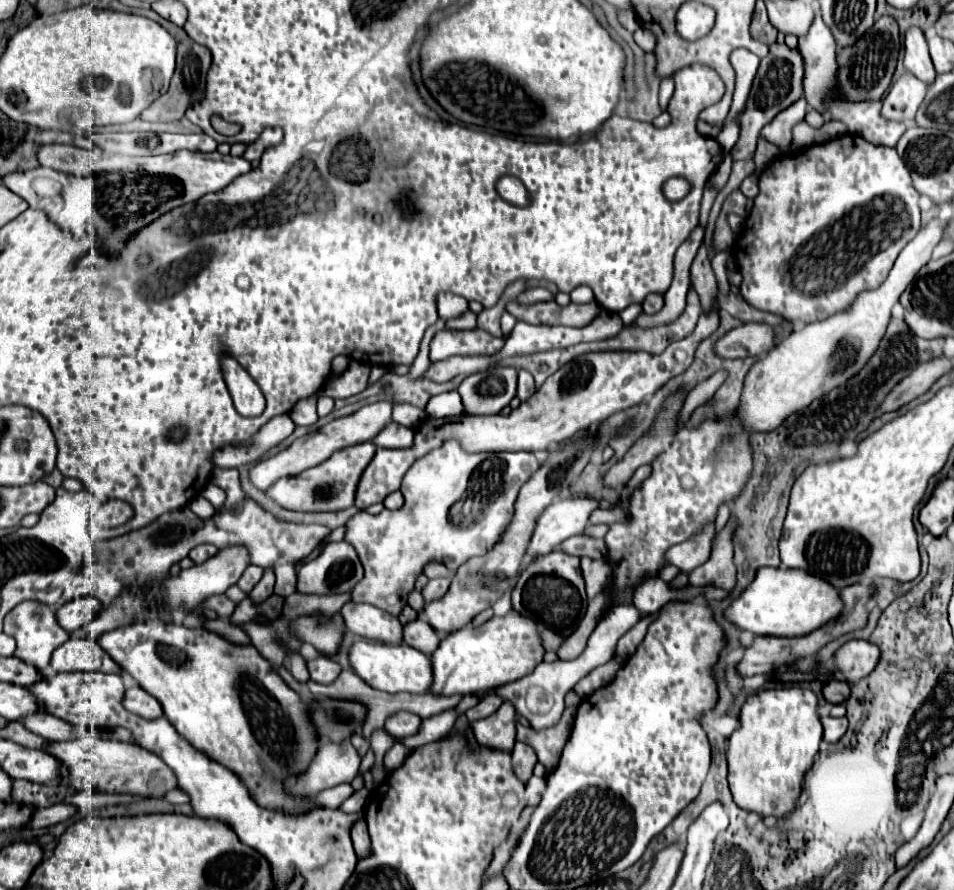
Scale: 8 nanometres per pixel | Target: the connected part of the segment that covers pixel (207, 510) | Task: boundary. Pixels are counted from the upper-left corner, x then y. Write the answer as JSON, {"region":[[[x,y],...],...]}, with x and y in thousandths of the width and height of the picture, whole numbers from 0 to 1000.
{"region":[[[205,557],[197,569],[212,584],[218,584],[218,582],[222,582],[226,578],[226,573],[222,571],[222,566],[218,566],[218,562],[214,562],[212,557]]]}

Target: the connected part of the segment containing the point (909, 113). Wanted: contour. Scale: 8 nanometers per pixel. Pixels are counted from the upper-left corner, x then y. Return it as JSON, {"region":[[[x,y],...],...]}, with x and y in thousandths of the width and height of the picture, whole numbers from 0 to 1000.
{"region":[[[948,81],[933,97],[933,101],[925,115],[927,133],[943,135],[943,137],[950,137],[952,142],[956,142],[958,128],[971,108],[971,99],[973,99],[971,92],[960,88],[956,81]]]}

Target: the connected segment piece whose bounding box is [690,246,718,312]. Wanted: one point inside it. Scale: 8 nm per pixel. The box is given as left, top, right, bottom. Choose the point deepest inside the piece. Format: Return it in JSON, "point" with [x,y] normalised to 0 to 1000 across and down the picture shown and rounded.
{"point":[737,312]}

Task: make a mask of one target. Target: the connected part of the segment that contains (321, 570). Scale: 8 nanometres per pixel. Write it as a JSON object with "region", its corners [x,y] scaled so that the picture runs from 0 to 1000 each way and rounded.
{"region":[[[363,607],[346,609],[329,629],[312,643],[312,665],[317,667],[361,667],[382,649],[379,631]]]}

